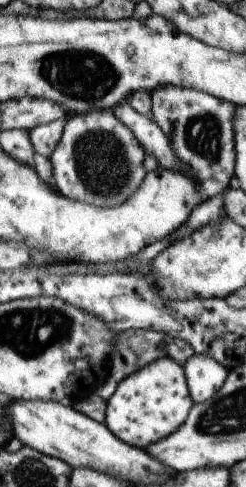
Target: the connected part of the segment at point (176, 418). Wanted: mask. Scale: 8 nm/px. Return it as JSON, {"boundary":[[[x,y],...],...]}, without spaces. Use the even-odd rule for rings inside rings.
{"boundary":[[[171,358],[156,360],[127,376],[107,400],[105,425],[130,446],[145,449],[176,432],[189,417],[193,400],[188,392],[184,367]]]}

